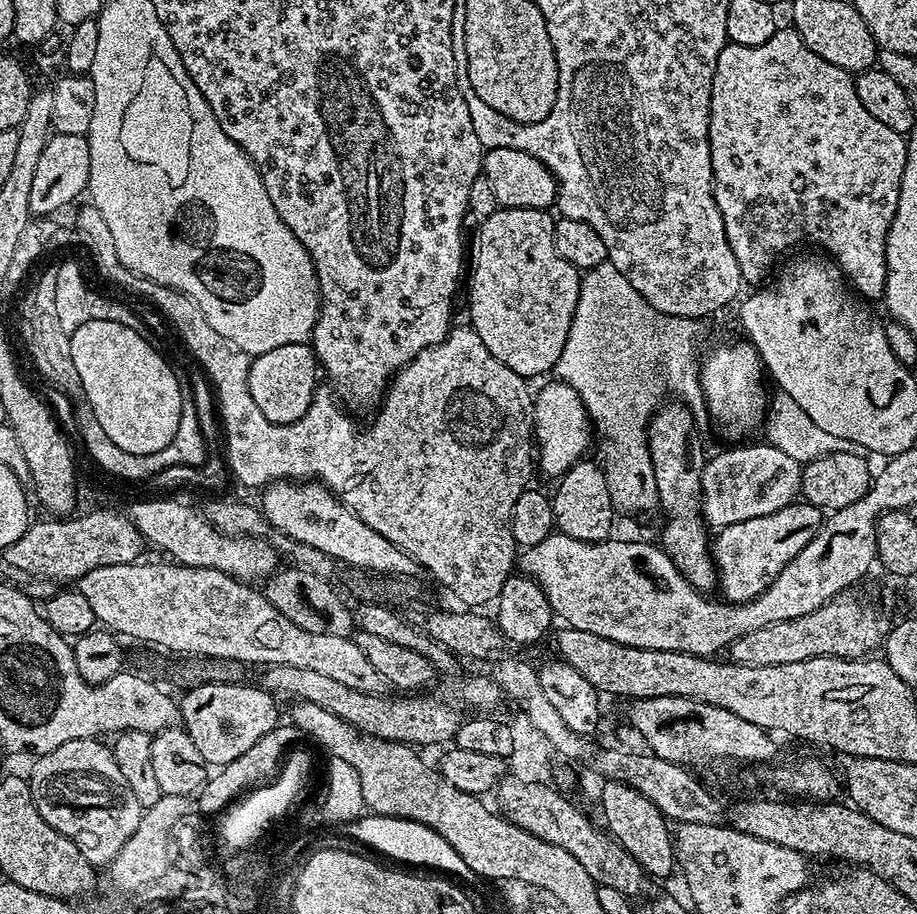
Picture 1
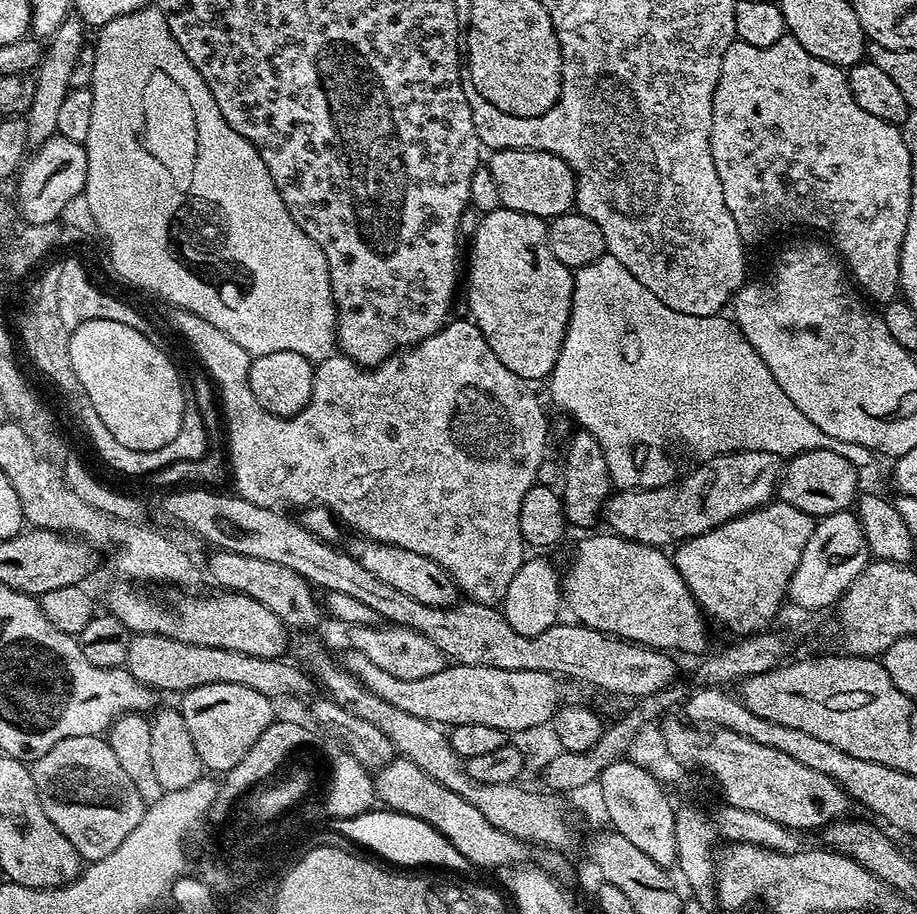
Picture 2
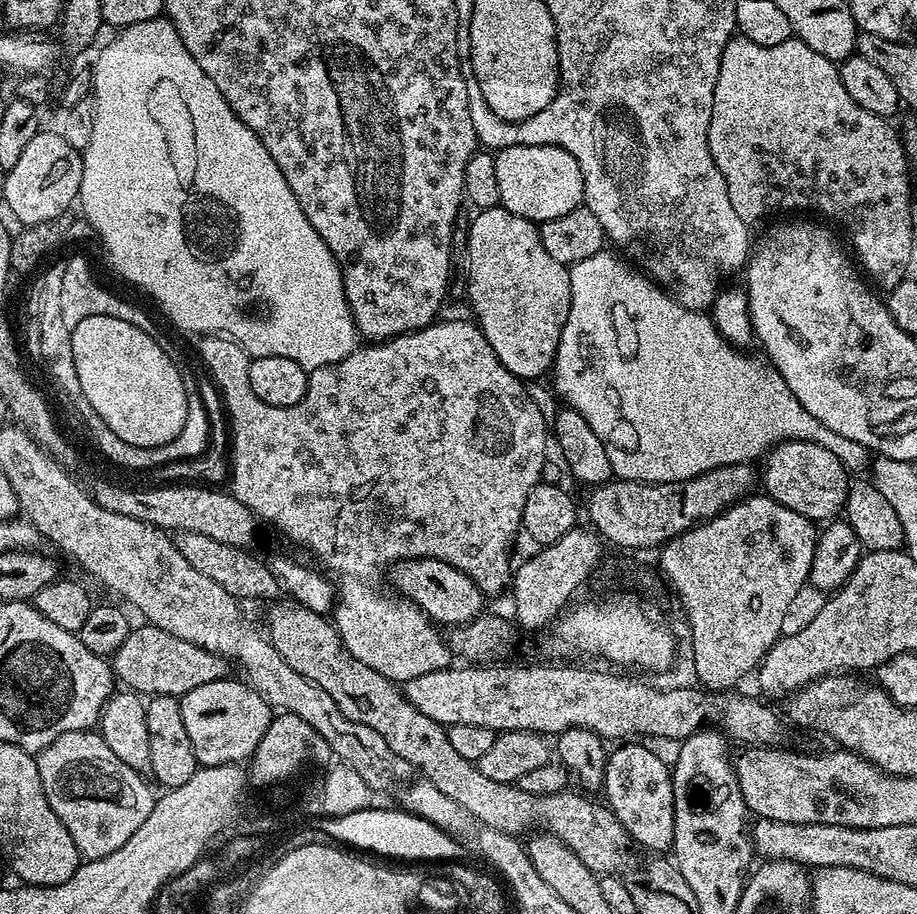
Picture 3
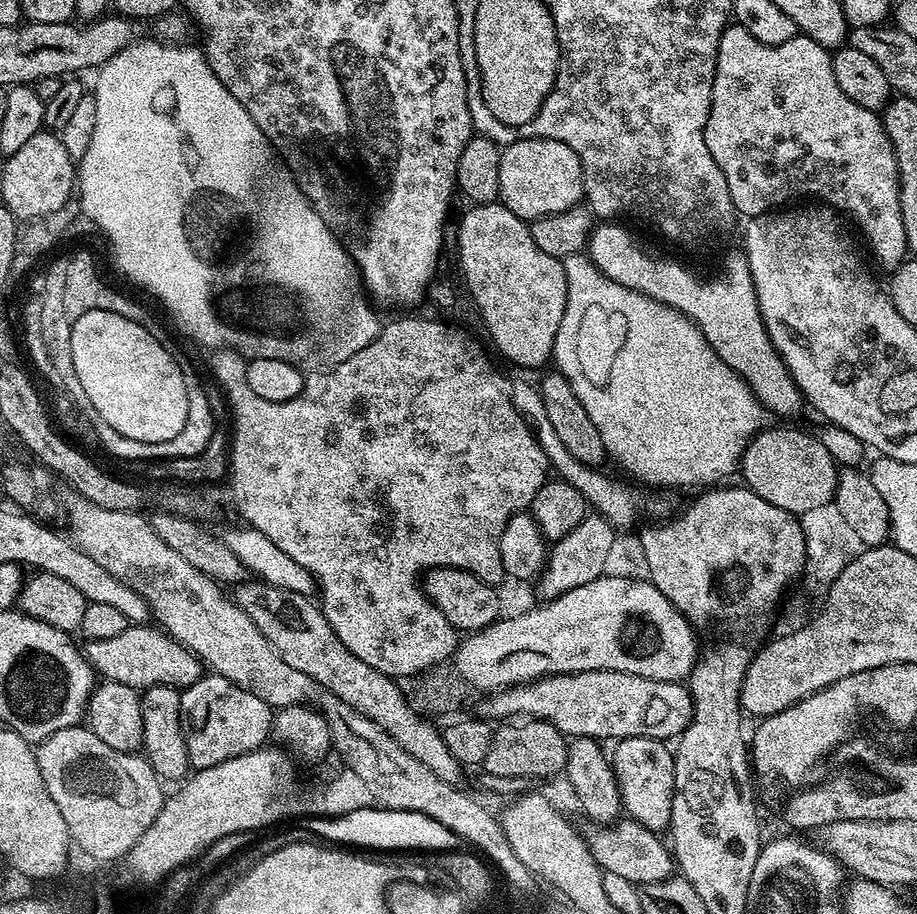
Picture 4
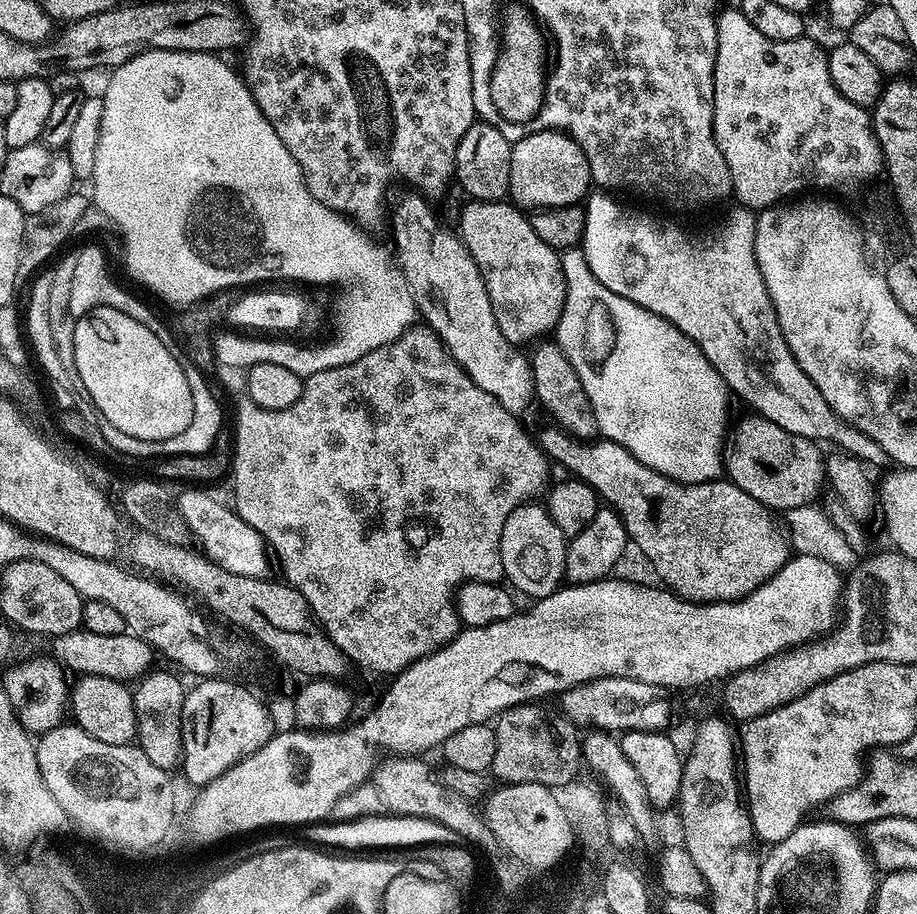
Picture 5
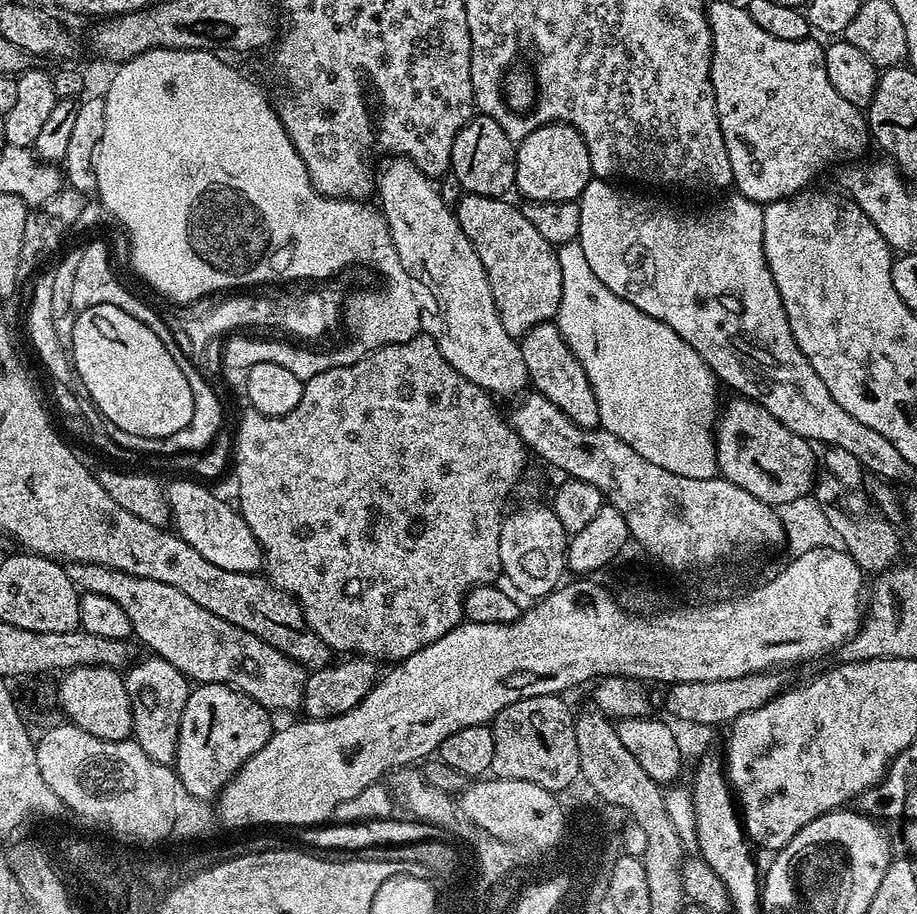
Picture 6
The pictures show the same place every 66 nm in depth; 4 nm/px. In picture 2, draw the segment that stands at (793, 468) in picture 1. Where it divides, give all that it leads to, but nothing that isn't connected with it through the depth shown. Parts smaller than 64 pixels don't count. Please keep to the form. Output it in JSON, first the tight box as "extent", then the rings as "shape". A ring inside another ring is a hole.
{"extent":[602,451,783,548],"shape":[[[738,451],[712,456],[703,461],[700,468],[671,484],[615,491],[605,501],[602,514],[615,535],[666,548],[764,507],[777,493],[783,465],[783,457],[766,451]]]}

